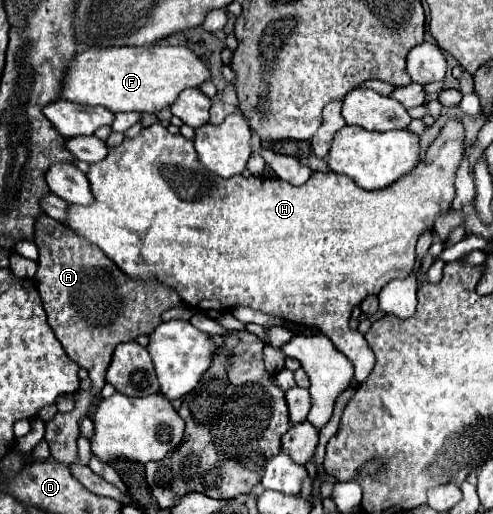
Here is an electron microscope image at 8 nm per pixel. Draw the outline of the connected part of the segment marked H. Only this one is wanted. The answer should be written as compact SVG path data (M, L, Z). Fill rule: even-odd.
M448 119L448 123L442 127L440 135L434 139L434 143L428 147L424 161L420 161L410 173L406 173L404 177L400 177L398 181L394 181L394 185L380 189L380 191L364 191L358 185L354 185L352 179L348 179L346 175L338 175L338 173L312 173L310 179L300 185L294 187L282 179L264 179L260 181L258 177L242 177L242 175L234 175L228 181L202 169L202 165L198 163L194 145L190 139L184 139L182 135L172 135L168 133L168 129L162 123L154 123L146 129L142 129L136 137L132 139L124 139L120 145L116 147L108 147L108 155L106 159L90 165L88 171L88 181L90 181L90 189L94 195L94 203L92 205L68 205L68 217L64 221L64 225L68 229L72 229L74 233L78 233L80 237L84 237L86 241L90 241L92 245L96 245L98 249L102 249L106 253L106 257L110 257L118 269L122 269L128 277L136 277L140 281L148 281L154 279L170 289L174 289L180 299L194 307L194 309L204 309L204 311L230 311L234 307L250 307L254 311L262 311L268 315L278 315L284 321L292 321L298 325L308 325L308 327L316 327L322 335L326 335L334 347L338 351L342 351L352 365L356 367L354 371L354 379L358 383L362 383L370 371L374 369L374 353L368 347L366 339L359 331L352 331L349 326L350 313L356 305L360 305L364 301L364 297L370 295L378 295L380 289L392 281L394 277L406 277L410 275L410 271L414 269L414 247L418 237L424 231L434 231L434 221L438 215L446 213L452 209L452 201L456 197L456 171L462 165L466 157L466 147L464 147L464 125L460 119Z

